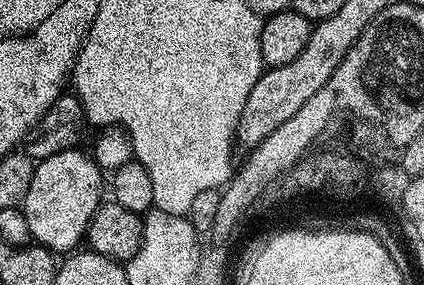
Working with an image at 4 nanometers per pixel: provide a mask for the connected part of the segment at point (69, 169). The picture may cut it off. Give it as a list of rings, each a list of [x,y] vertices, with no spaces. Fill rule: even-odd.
[[[80,148],[68,149],[36,162],[31,187],[27,187],[23,202],[23,212],[27,227],[31,227],[33,241],[57,255],[68,254],[80,246],[77,244],[85,241],[85,232],[89,229],[91,219],[103,203],[103,171],[88,152],[81,152]]]

